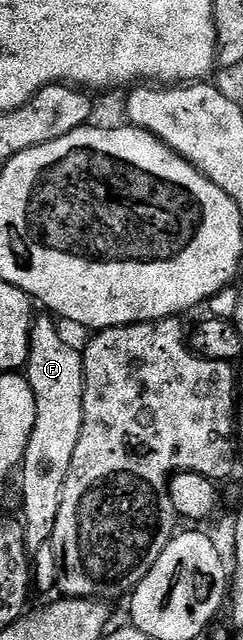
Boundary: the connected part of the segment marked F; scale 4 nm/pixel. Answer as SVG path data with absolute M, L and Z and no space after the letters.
M48 314L33 323L26 365L30 390L34 390L36 417L24 455L24 485L20 492L24 495L24 542L32 550L51 541L62 498L62 486L74 458L74 446L78 444L84 417L84 357L79 347L76 349L64 341L55 323L59 324Z

